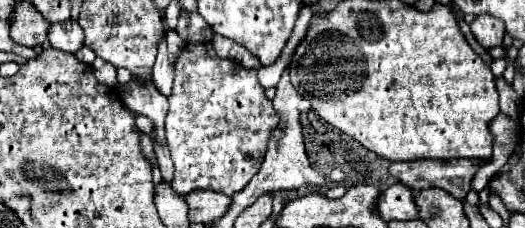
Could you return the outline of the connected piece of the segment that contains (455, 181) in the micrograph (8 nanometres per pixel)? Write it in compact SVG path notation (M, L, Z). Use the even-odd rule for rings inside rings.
M452 159L450 163L418 161L418 163L392 163L390 175L412 191L440 187L456 199L464 199L470 191L470 181L482 166L478 159Z

